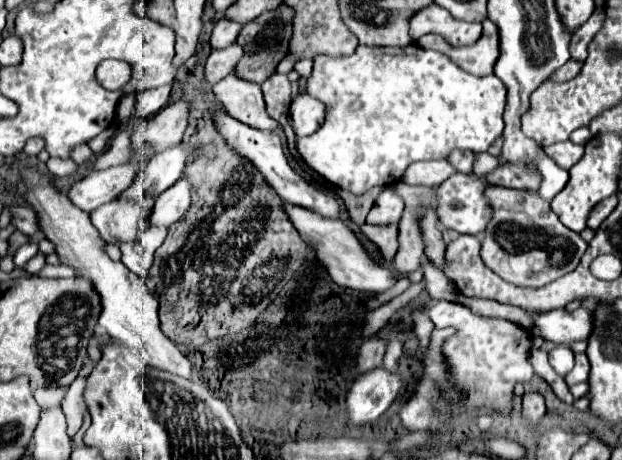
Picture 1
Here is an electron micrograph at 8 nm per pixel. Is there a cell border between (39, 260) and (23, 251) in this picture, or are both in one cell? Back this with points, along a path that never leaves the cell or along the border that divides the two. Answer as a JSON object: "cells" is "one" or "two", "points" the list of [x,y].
{"cells":"two","points":[[24,270],[25,264],[27,264],[27,262],[29,262],[29,260],[31,260],[33,256],[36,256],[38,252]]}

